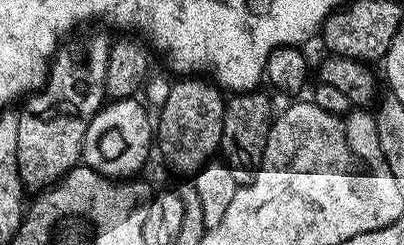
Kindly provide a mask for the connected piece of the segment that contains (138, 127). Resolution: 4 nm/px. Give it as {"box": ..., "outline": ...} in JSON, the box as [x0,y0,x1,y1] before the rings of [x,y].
{"box":[81,98,154,181],"outline":[[[137,98],[111,100],[96,112],[83,135],[81,158],[99,175],[107,175],[117,181],[127,180],[135,171],[144,167],[148,159],[148,146],[154,143],[154,127],[148,123],[148,115],[136,101]]]}

